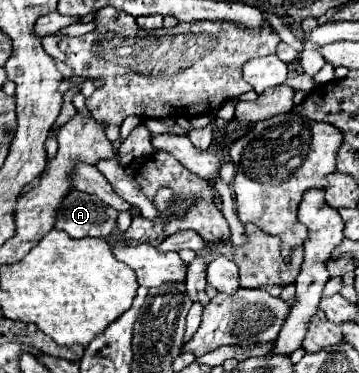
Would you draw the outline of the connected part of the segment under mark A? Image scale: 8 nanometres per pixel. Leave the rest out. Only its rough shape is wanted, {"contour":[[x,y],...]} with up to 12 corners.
{"contour":[[71,190],[55,228],[71,238],[105,238],[117,210]]}

